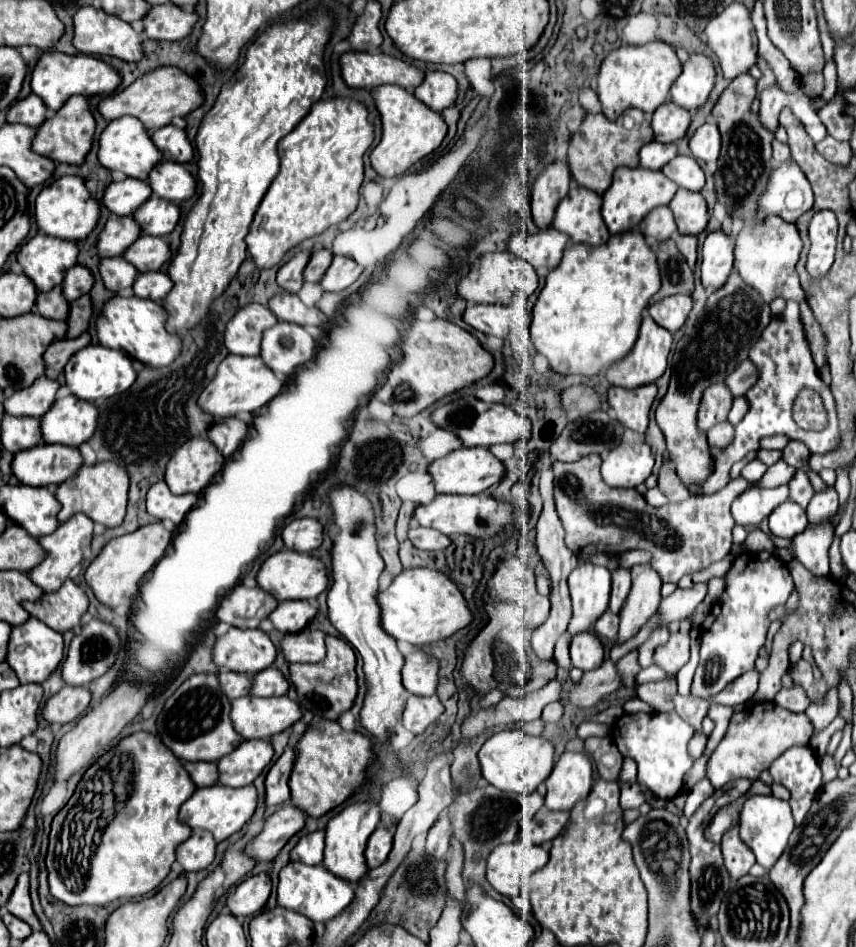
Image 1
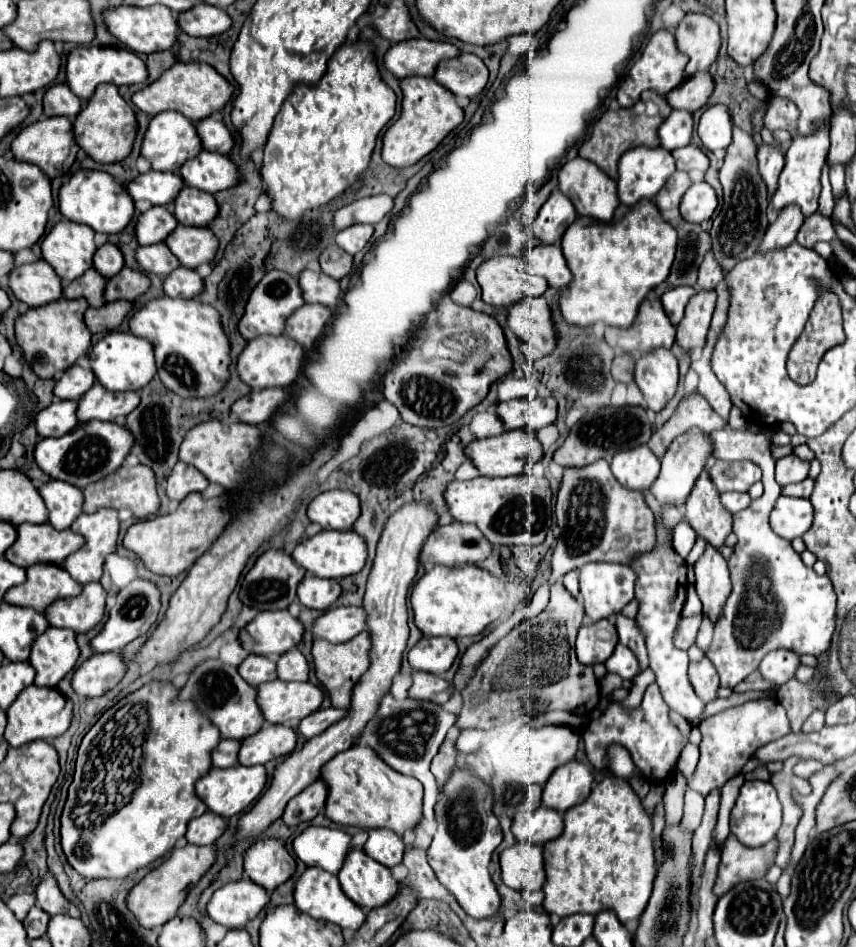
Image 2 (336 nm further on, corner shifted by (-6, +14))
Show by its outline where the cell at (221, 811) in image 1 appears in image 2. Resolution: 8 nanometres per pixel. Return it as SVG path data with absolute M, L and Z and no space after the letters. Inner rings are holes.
M236 765L228 769L212 767L204 777L196 781L196 793L208 805L212 813L222 815L222 817L232 817L236 813L242 813L246 807L250 807L256 801L256 797L262 793L264 785L266 785L264 765L254 765L254 767Z

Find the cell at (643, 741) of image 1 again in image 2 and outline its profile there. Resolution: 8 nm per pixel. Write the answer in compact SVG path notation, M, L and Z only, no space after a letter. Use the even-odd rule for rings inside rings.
M652 683L646 687L644 699L636 709L626 709L618 701L610 699L610 705L604 709L604 713L596 721L590 721L582 729L582 739L586 745L588 761L596 769L608 769L608 749L612 745L620 745L620 747L628 749L634 765L640 769L640 773L646 779L664 781L672 773L674 761L676 761L678 751L680 751L682 735L668 721L668 707L664 705L664 699L660 697L658 685Z

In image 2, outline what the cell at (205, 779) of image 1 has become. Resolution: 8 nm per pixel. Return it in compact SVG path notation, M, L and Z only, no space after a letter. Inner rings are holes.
M222 739L220 745L212 751L212 765L214 767L234 767L234 765L238 765L238 751L240 751L240 741Z

